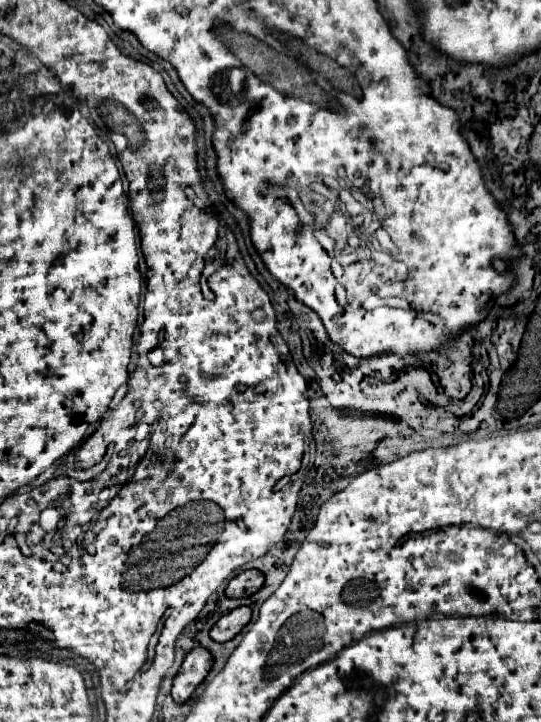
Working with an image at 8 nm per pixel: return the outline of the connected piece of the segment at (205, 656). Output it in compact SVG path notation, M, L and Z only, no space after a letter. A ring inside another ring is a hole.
M199 646L199 648L191 650L185 656L185 660L173 680L173 692L171 692L173 700L185 702L195 692L195 688L205 680L211 666L213 666L213 656L207 648Z

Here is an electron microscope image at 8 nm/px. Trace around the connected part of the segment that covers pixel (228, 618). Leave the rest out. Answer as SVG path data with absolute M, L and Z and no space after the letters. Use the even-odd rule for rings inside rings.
M239 606L225 614L213 628L211 628L211 638L215 642L227 642L235 638L247 624L251 622L251 608L249 606Z

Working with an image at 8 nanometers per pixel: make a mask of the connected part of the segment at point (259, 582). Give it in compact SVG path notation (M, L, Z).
M245 570L241 574L237 574L225 588L225 596L227 598L247 598L253 596L265 582L263 572L259 570Z

